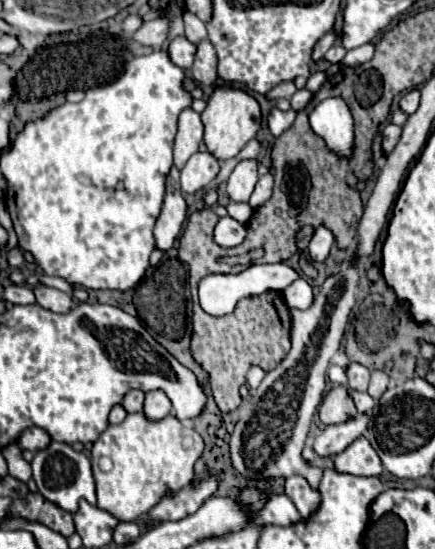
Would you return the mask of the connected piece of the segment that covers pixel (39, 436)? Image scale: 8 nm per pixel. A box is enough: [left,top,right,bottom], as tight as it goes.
[17,426,51,452]

